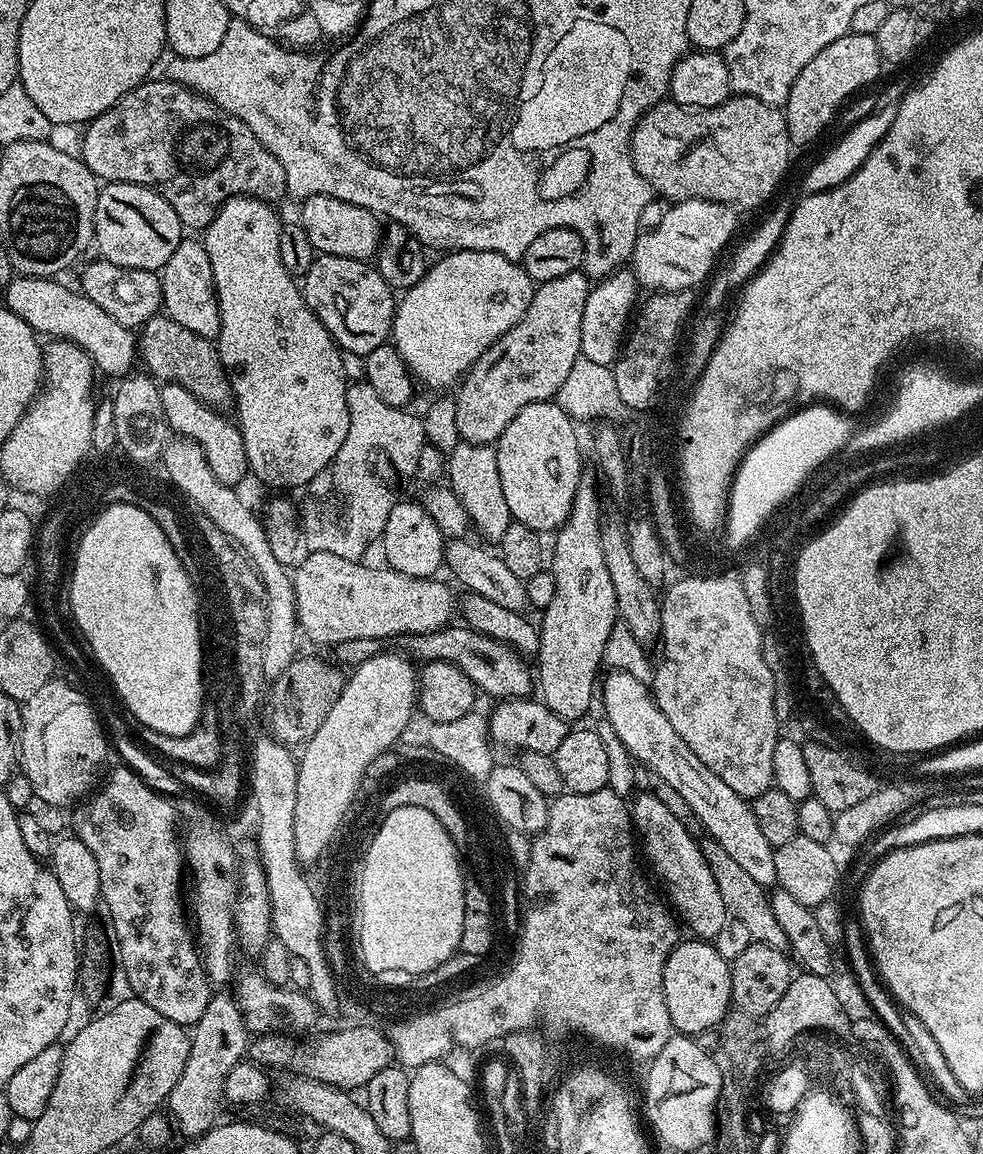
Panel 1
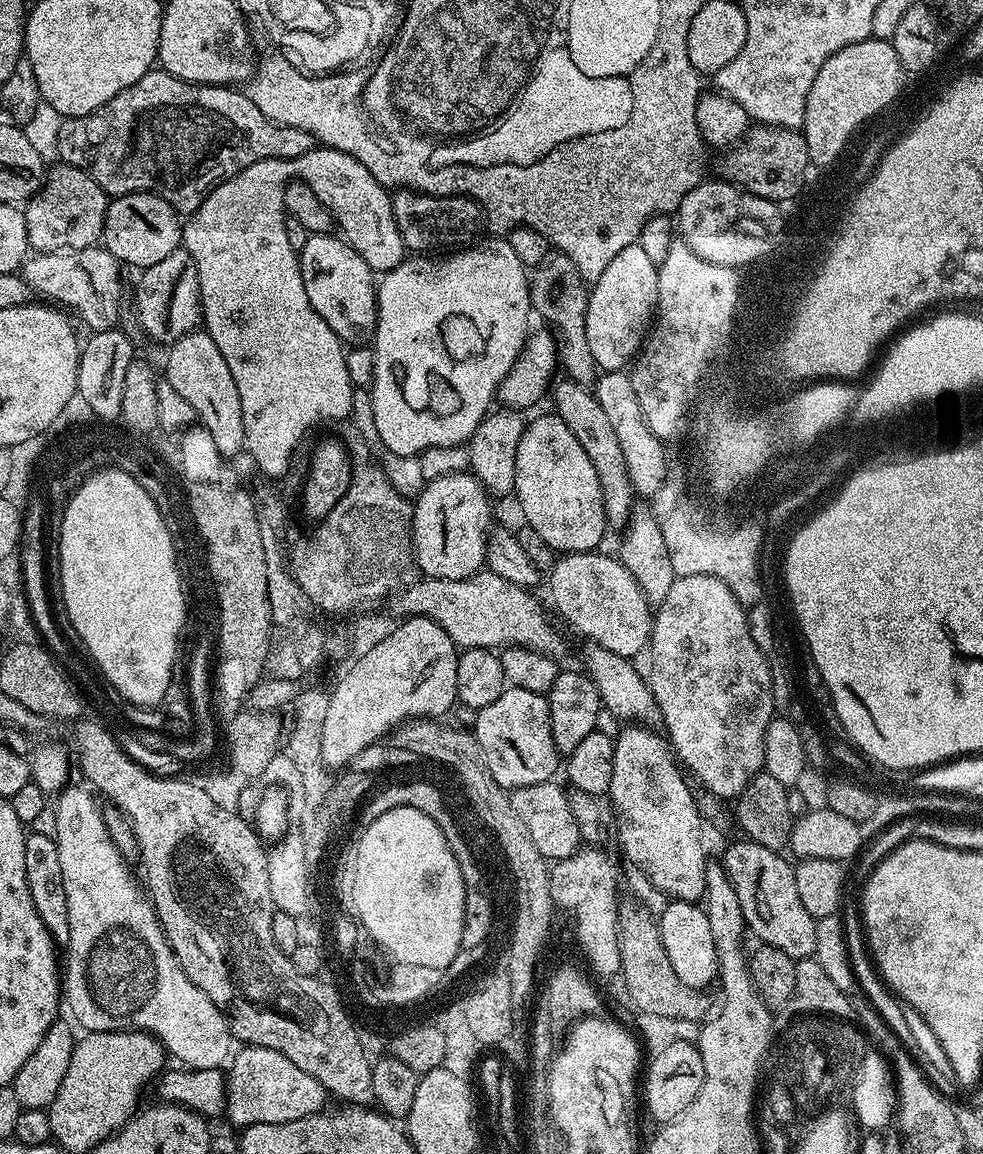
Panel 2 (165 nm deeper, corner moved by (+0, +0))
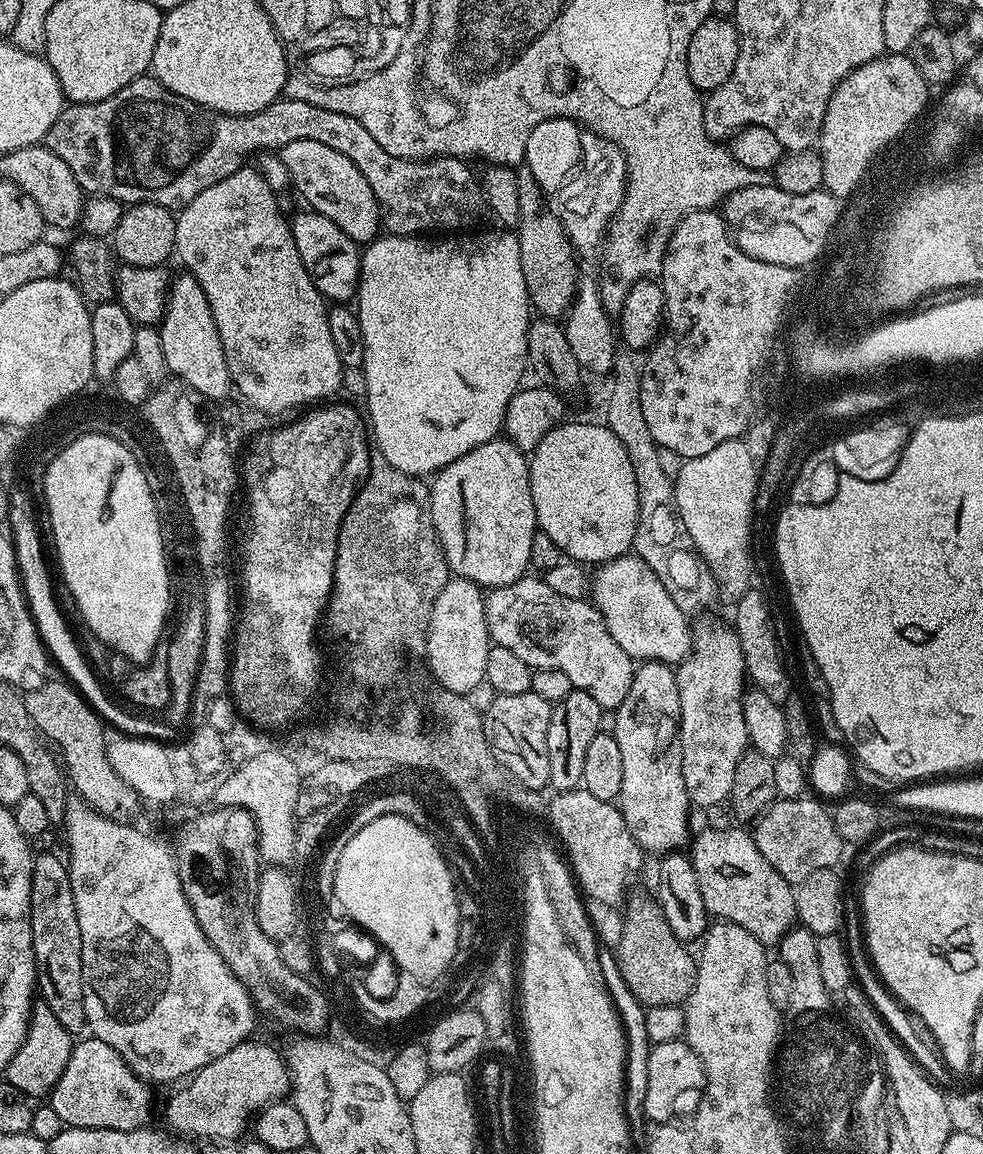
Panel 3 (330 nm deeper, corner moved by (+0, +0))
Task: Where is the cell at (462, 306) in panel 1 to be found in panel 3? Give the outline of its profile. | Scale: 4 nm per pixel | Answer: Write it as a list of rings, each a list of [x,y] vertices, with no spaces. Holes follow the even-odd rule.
[[[512,230],[500,231],[504,232],[484,232],[481,236],[456,234],[451,237],[453,240],[432,240],[424,234],[410,236],[381,234],[363,249],[360,258],[360,286],[354,308],[359,315],[365,344],[362,367],[366,374],[368,391],[366,416],[370,421],[370,436],[375,447],[384,455],[386,462],[394,466],[394,470],[402,470],[411,476],[428,478],[450,462],[462,458],[462,454],[470,454],[470,450],[501,435],[506,406],[510,406],[510,398],[514,398],[514,394],[520,391],[522,387],[520,379],[523,378],[524,372],[526,376],[530,305],[526,278],[522,278],[522,250],[518,250],[516,233]]]

